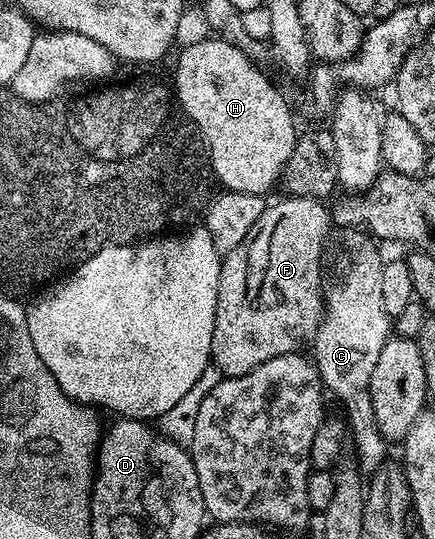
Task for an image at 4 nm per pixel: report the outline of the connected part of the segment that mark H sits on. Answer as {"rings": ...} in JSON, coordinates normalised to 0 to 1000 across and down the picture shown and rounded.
{"rings":[[[485,71],[494,74],[448,74],[432,89],[421,89],[411,96],[411,106],[402,111],[402,156],[398,154],[400,182],[414,200],[451,234],[460,237],[460,247],[469,256],[469,263],[480,269],[494,289],[494,317],[497,330],[515,343],[524,356],[554,354],[563,360],[591,360],[605,364],[614,360],[630,341],[644,340],[651,319],[660,312],[660,302],[669,299],[669,288],[683,265],[683,250],[678,252],[678,230],[669,224],[669,200],[660,195],[660,186],[651,180],[651,171],[568,106],[570,98],[552,89],[547,82],[533,82],[520,71]]]}

